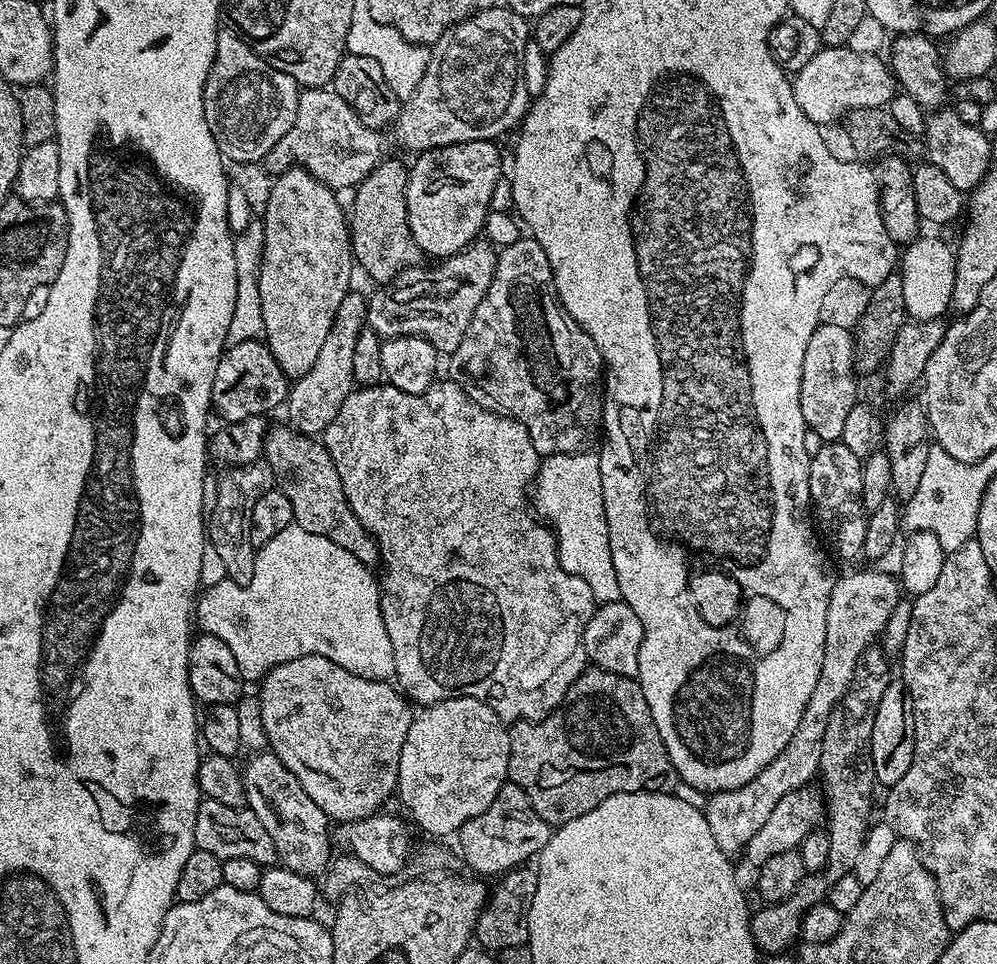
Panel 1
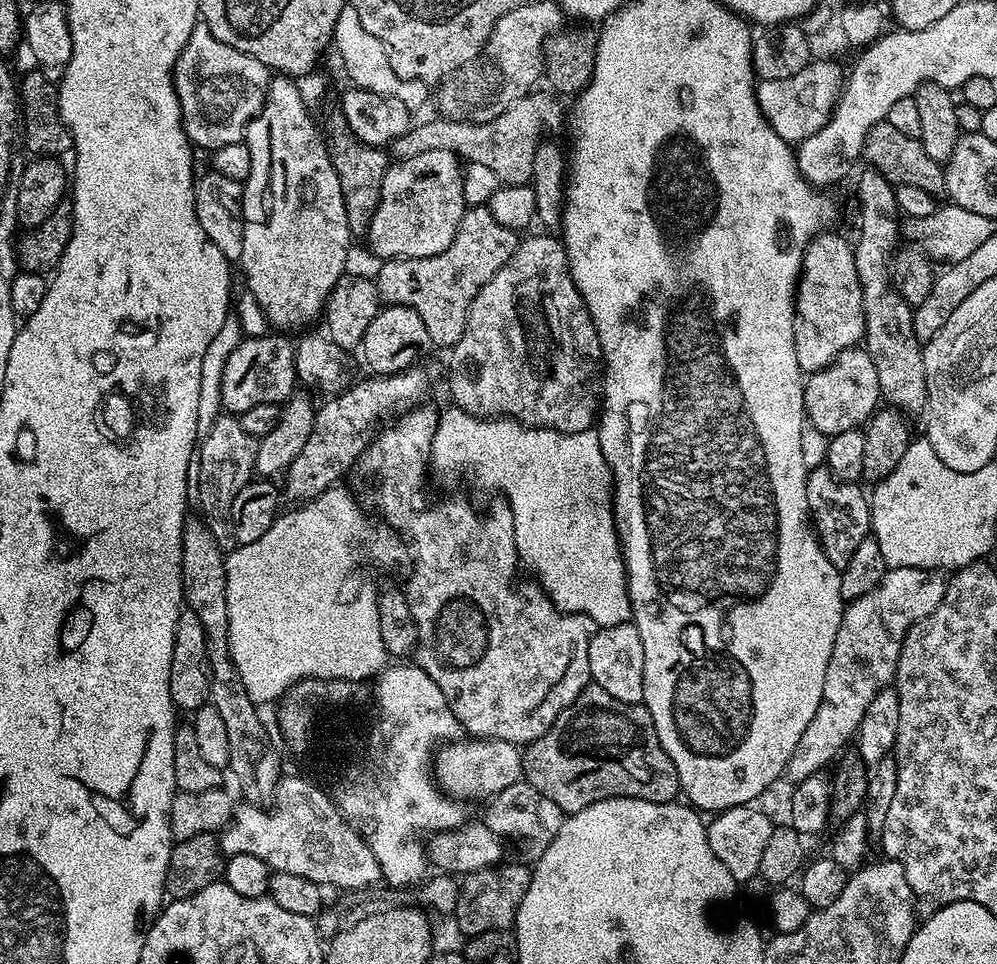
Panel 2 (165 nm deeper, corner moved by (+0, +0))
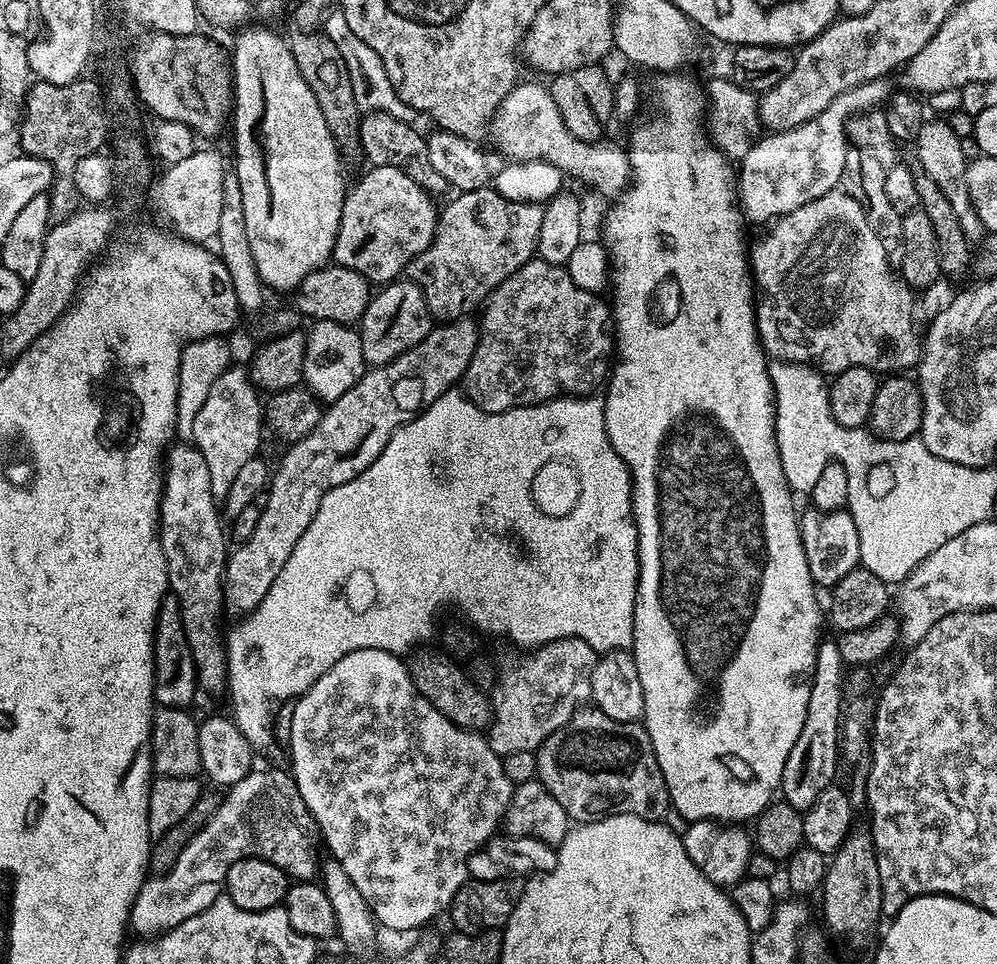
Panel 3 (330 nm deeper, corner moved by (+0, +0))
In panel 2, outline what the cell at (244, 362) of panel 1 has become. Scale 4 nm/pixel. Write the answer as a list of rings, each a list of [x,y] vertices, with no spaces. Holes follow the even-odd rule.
[[[267,334],[241,339],[236,353],[228,360],[228,367],[222,374],[218,395],[221,402],[228,407],[225,409],[229,413],[239,414],[251,410],[253,406],[283,405],[297,391],[297,349],[293,341],[290,342],[284,337],[287,335],[276,335],[280,336]]]

